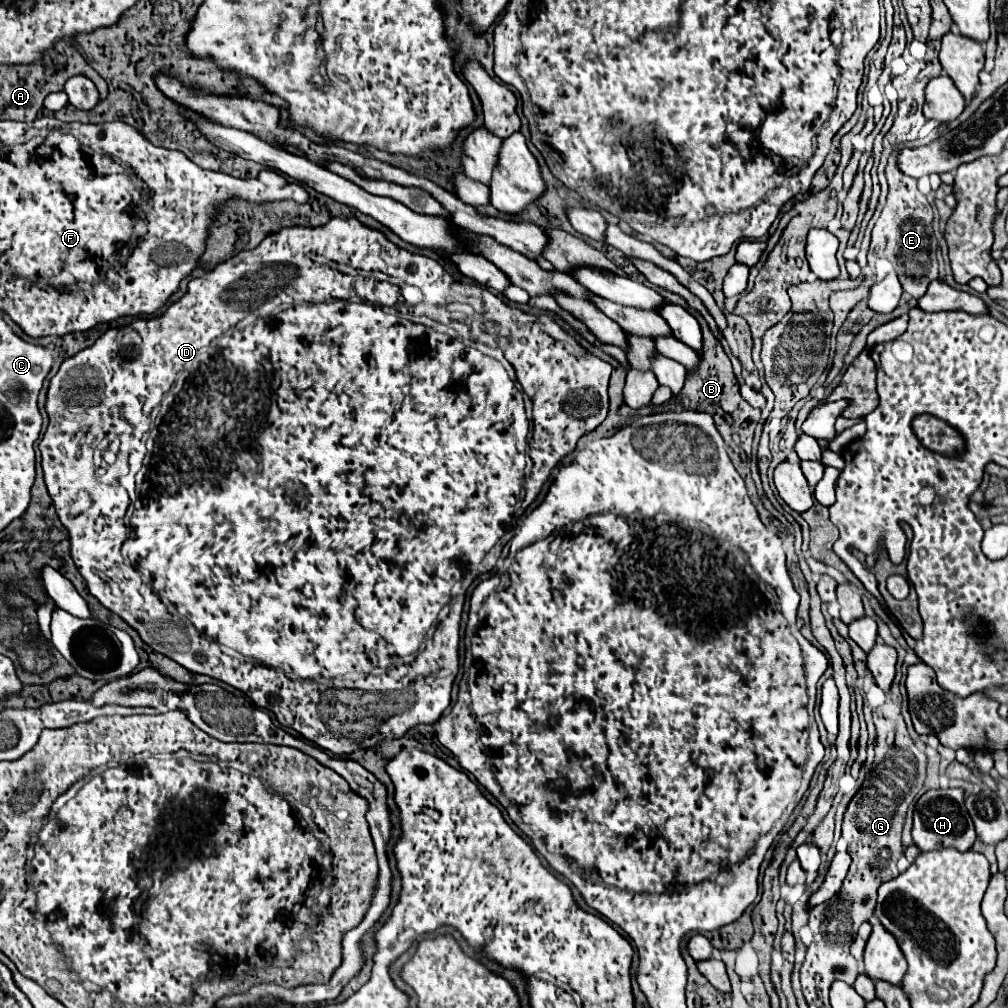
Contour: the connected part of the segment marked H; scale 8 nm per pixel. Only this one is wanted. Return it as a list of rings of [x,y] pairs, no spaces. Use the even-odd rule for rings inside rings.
[[[936,788],[920,796],[920,800],[916,802],[916,810],[914,810],[912,840],[922,852],[934,850],[938,846],[952,846],[960,852],[972,848],[976,840],[976,832],[974,832],[972,818],[968,816],[968,810],[964,806],[964,800],[966,796],[962,788],[946,788],[946,790]]]

